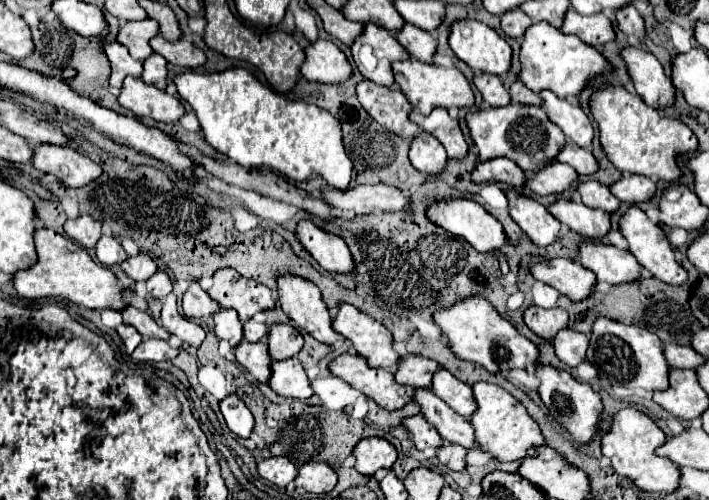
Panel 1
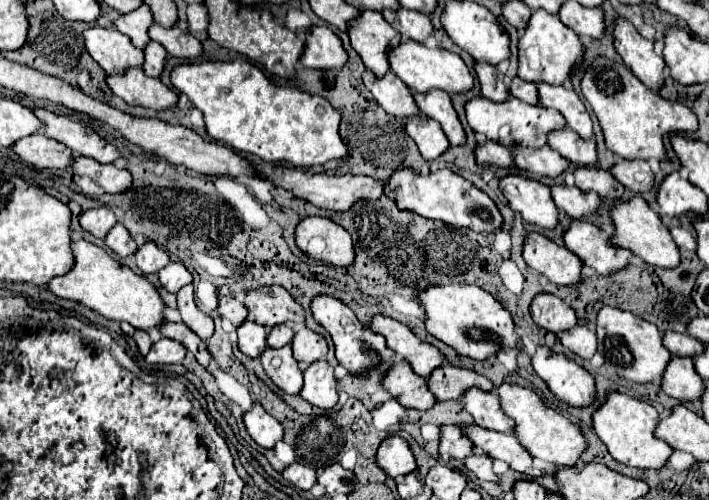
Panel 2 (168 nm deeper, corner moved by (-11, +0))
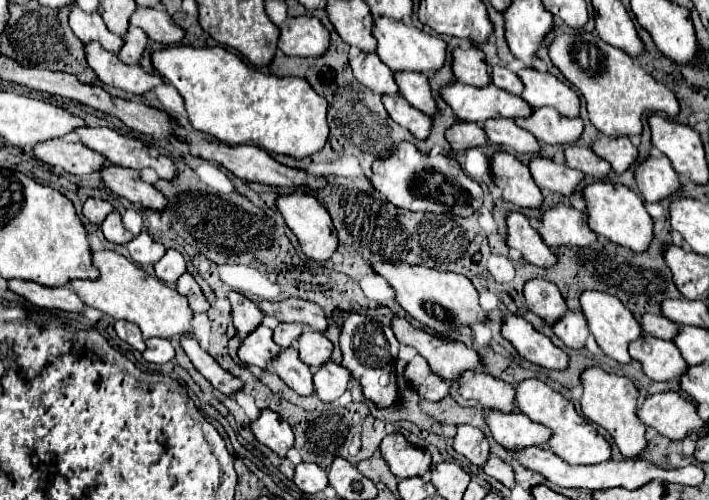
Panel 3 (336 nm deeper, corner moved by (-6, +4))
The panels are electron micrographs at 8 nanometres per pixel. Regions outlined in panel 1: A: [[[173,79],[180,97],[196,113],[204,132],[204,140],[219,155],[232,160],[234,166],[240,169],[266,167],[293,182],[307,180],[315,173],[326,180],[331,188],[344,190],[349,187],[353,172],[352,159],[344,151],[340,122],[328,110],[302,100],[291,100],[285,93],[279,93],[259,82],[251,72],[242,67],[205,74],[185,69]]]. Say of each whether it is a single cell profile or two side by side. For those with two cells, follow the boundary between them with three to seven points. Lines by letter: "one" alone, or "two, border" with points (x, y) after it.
A: one

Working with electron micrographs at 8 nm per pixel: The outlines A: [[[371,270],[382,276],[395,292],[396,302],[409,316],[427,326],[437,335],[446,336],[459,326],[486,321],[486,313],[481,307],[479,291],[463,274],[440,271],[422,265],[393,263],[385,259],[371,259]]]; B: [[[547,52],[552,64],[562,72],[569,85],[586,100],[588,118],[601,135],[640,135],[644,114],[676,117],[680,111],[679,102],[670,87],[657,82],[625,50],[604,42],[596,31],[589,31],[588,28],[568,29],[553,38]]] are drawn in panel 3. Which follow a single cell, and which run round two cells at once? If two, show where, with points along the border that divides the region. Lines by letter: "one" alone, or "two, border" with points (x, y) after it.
A: one
B: one

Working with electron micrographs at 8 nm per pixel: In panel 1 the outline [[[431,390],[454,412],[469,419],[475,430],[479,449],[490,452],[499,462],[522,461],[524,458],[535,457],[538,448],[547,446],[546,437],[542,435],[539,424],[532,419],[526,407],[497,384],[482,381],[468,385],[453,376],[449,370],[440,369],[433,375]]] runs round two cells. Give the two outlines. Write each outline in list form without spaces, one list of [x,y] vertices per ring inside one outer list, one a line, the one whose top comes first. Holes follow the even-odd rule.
[[[440,369],[434,373],[431,390],[454,412],[466,419],[469,419],[477,410],[472,385],[460,381],[449,370]]]
[[[477,382],[472,385],[477,410],[469,418],[475,430],[475,437],[479,449],[490,452],[499,462],[524,460],[524,458],[537,456],[538,448],[547,446],[546,437],[542,435],[540,426],[532,415],[526,411],[519,400],[510,392],[497,384]]]

